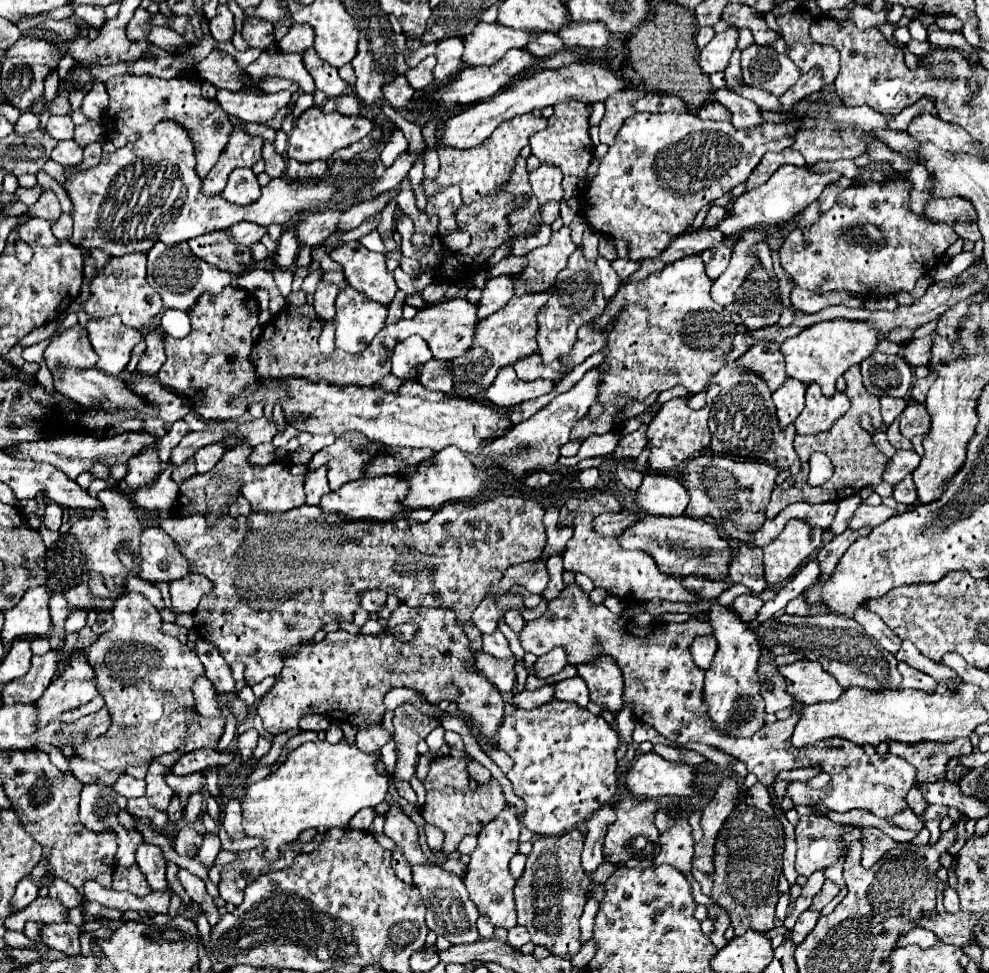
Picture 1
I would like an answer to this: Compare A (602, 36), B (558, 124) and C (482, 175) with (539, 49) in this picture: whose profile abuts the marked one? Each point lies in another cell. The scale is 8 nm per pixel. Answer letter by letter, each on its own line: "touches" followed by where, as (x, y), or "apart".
A: touches (562, 41)
B: apart
C: apart

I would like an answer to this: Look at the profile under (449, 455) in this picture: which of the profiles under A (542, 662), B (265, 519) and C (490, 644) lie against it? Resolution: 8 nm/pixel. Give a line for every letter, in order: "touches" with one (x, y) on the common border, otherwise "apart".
A: apart
B: touches (451, 502)
C: apart

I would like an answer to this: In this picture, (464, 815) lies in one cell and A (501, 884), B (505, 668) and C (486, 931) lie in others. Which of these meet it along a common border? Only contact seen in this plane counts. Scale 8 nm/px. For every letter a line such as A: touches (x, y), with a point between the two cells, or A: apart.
A: touches (491, 821)
B: apart
C: apart

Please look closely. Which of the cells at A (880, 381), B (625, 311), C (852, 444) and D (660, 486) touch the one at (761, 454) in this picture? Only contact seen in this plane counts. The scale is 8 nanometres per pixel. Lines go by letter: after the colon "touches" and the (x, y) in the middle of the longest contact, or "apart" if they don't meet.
A: apart
B: touches (714, 374)
C: touches (797, 455)
D: apart

